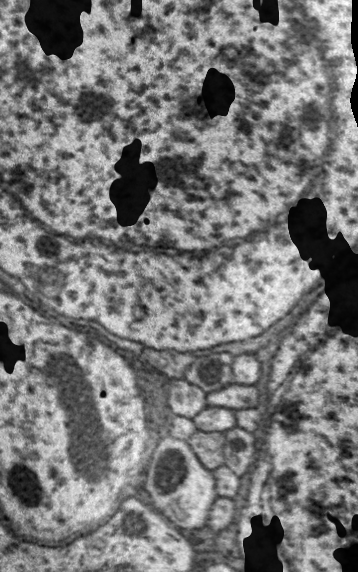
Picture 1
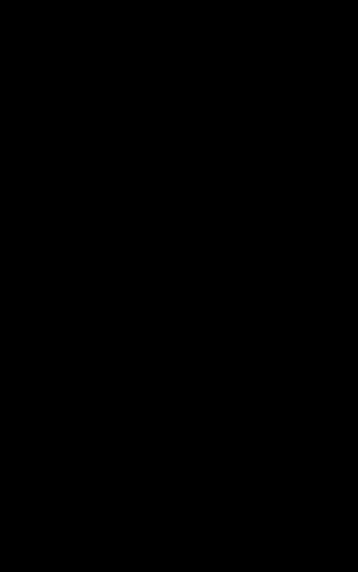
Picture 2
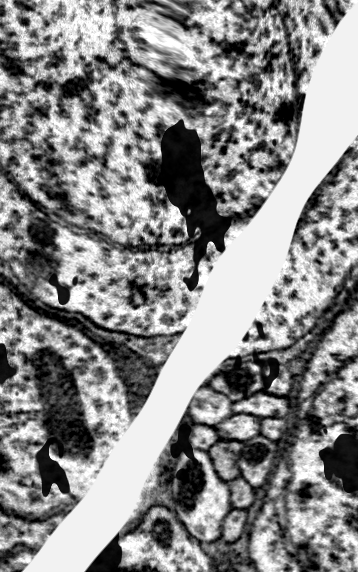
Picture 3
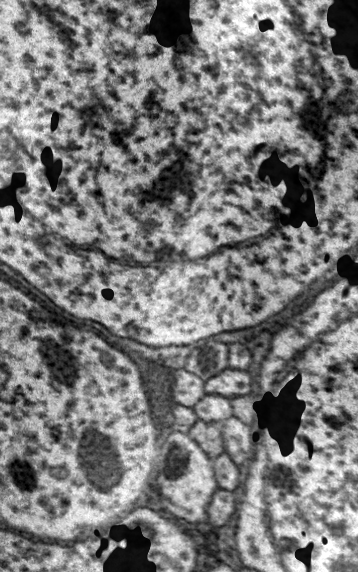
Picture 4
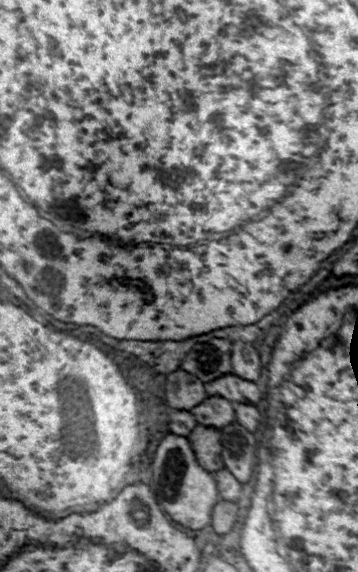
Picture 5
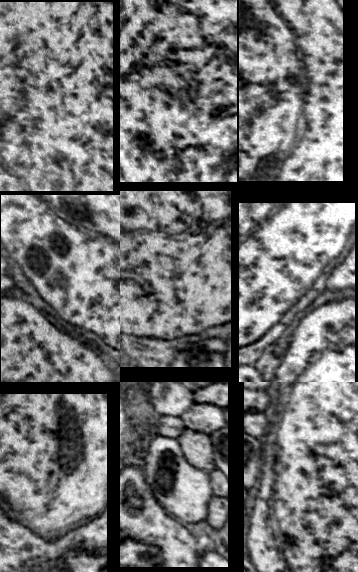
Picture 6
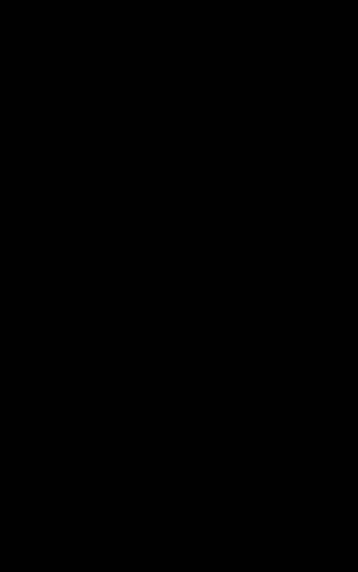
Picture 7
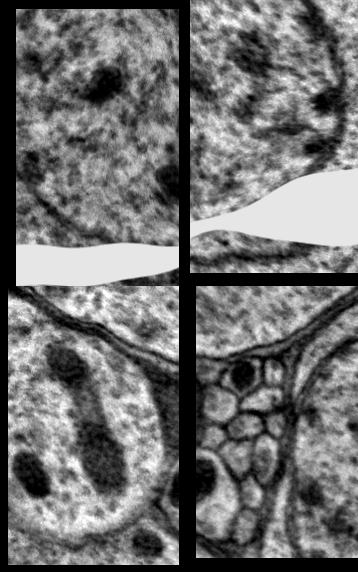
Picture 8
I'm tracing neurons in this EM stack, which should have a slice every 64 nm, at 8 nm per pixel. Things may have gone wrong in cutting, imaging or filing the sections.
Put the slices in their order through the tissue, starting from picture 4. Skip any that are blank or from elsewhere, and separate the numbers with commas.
4, 8, 1, 3, 5, 6

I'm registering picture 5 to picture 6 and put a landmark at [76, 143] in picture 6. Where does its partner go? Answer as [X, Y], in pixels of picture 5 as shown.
[80, 144]

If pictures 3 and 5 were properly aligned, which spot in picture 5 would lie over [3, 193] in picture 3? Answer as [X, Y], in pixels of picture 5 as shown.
[9, 204]

